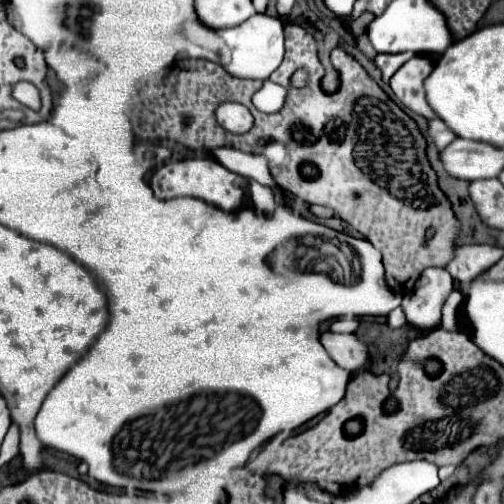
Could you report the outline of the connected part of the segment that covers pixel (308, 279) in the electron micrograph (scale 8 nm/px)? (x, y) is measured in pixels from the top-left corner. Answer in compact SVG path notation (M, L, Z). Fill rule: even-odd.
M217 148L213 154L227 170L267 184L275 192L279 210L271 218L259 216L253 210L223 212L195 198L157 200L143 180L135 182L131 178L129 196L129 192L125 194L125 186L121 190L101 190L91 178L69 178L65 184L47 186L43 214L35 214L39 242L63 250L95 276L107 294L111 316L87 354L47 394L35 418L35 434L43 446L87 462L88 475L101 484L155 492L169 490L169 482L177 476L173 468L165 466L169 460L159 458L167 456L165 448L159 454L153 452L153 460L149 462L151 472L165 474L129 478L117 472L111 444L125 422L153 414L157 408L181 404L201 392L221 392L221 398L229 396L233 402L229 400L229 408L221 408L229 410L229 414L221 412L219 420L199 418L199 422L193 422L193 444L191 436L189 442L185 440L185 466L207 466L215 462L217 454L225 454L225 476L227 466L245 466L251 454L271 436L281 430L299 428L343 398L351 374L329 358L319 342L319 324L347 314L387 316L401 306L401 294L395 294L385 282L381 252L363 238L351 238L285 208L283 194L269 174L265 156L243 154L235 148ZM283 250L287 250L287 274L283 270Z

